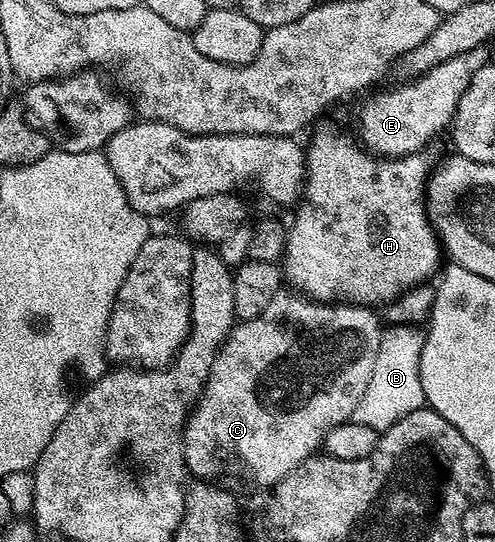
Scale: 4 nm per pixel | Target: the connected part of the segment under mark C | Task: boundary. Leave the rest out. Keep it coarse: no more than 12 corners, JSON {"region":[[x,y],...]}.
{"region":[[280,291],[234,324],[185,468],[264,491],[350,420],[364,305]]}

